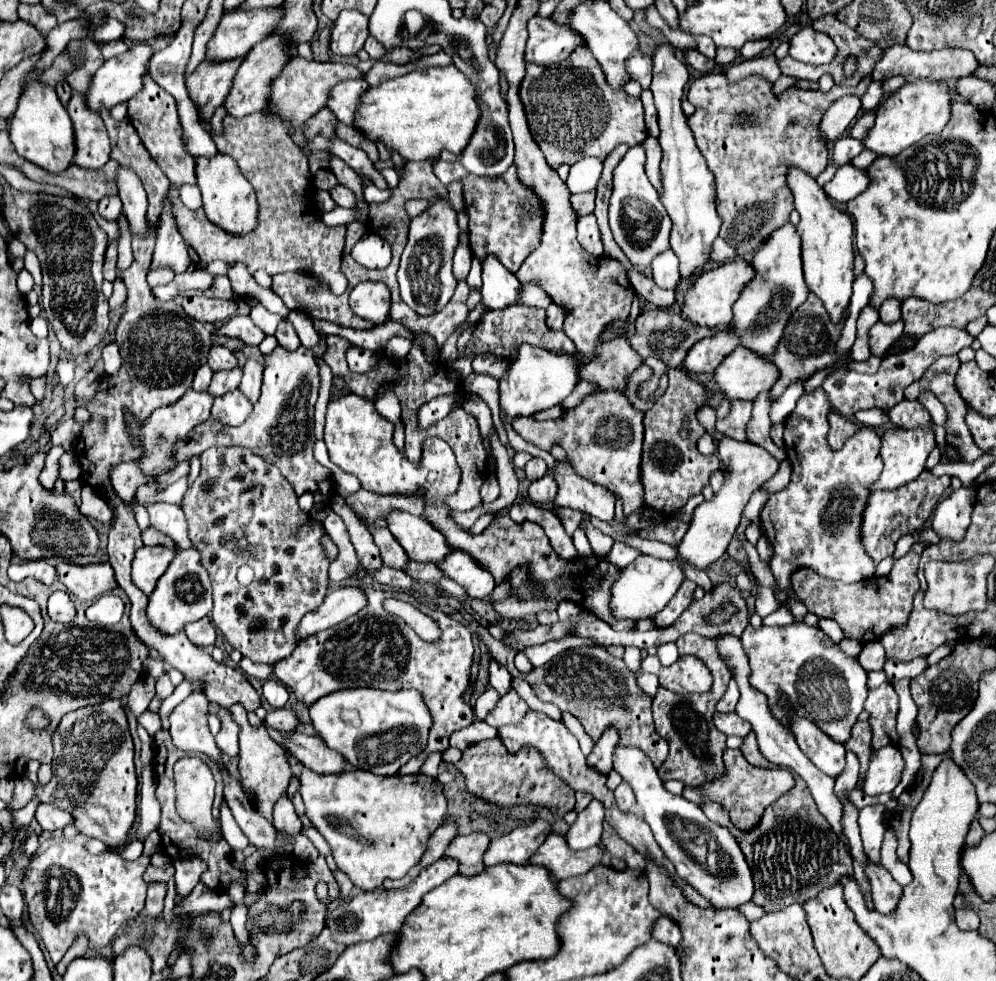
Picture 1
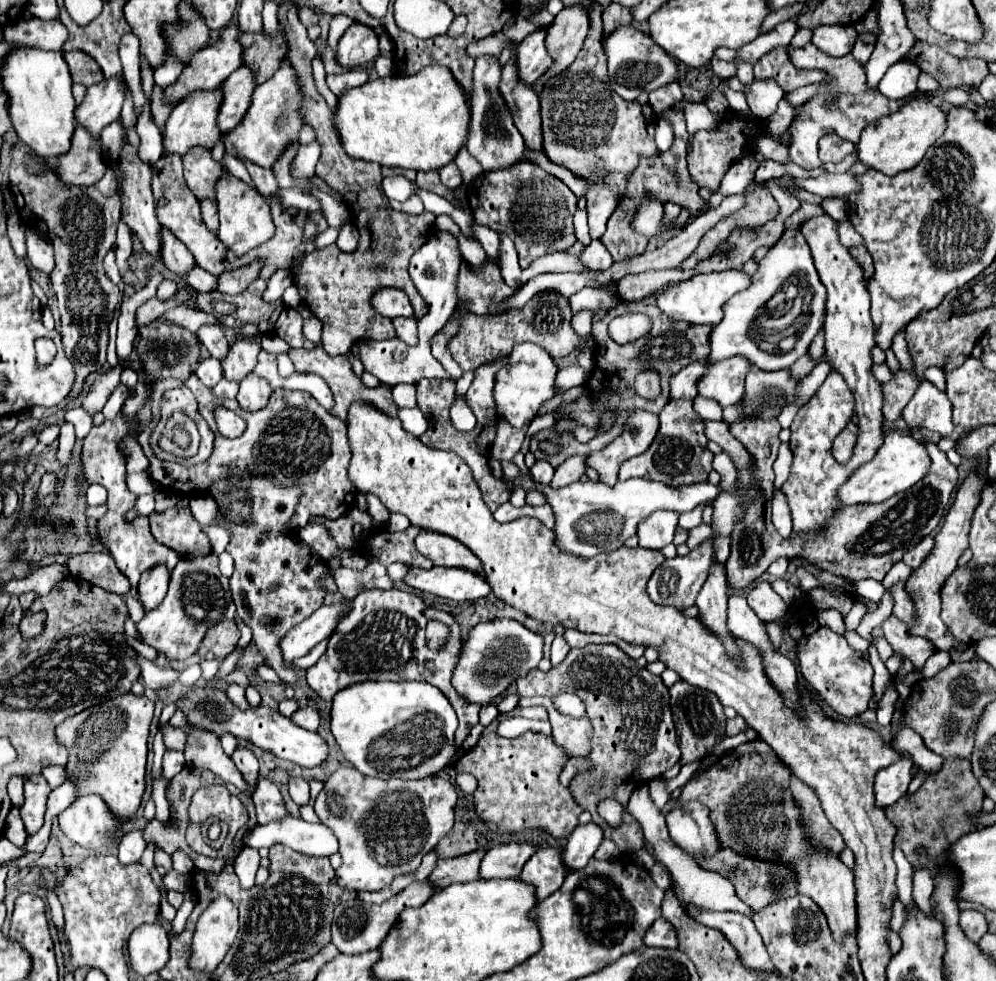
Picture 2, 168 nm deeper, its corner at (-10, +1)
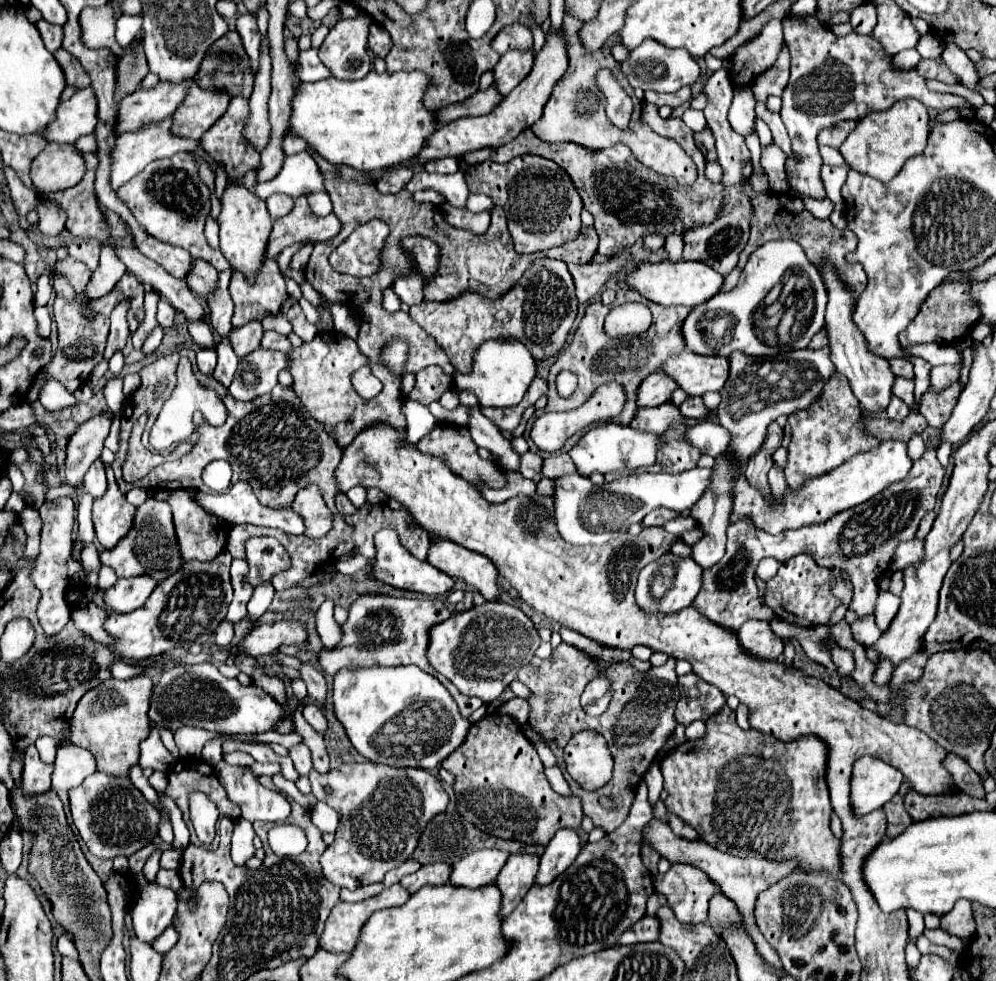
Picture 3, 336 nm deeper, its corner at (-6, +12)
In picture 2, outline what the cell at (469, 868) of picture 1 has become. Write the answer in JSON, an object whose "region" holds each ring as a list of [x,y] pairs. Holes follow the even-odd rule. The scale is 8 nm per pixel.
{"region":[[[472,851],[466,855],[440,859],[438,867],[430,873],[430,881],[438,887],[446,887],[452,883],[468,883],[476,881],[480,877],[480,861],[484,857],[484,851]]]}

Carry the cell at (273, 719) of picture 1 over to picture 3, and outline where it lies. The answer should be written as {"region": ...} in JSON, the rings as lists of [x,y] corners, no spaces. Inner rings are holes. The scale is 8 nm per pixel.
{"region":[[[306,704],[306,706],[304,706],[304,718],[306,718],[306,722],[308,722],[318,734],[324,734],[324,732],[326,732],[326,728],[328,728],[326,718],[324,718],[322,710],[320,710],[316,704]]]}

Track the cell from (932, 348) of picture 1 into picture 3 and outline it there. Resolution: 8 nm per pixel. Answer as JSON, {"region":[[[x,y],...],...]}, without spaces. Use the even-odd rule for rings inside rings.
{"region":[[[892,398],[892,402],[890,402],[890,406],[886,408],[886,414],[888,414],[888,418],[890,420],[898,420],[898,422],[902,422],[908,414],[910,414],[910,410],[908,410],[908,406],[900,400],[900,398]]]}

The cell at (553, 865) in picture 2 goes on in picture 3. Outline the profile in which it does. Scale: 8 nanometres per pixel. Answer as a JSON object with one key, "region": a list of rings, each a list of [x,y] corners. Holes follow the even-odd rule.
{"region":[[[514,854],[506,860],[502,872],[494,880],[494,884],[502,892],[500,916],[508,916],[518,906],[518,902],[532,888],[536,872],[538,872],[538,856]]]}

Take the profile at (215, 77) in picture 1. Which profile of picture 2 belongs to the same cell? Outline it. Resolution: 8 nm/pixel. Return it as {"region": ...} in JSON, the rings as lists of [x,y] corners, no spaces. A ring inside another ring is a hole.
{"region":[[[216,87],[212,91],[204,91],[198,89],[194,93],[190,93],[180,105],[174,107],[174,111],[170,113],[170,119],[166,123],[166,129],[162,133],[164,137],[164,153],[186,153],[192,147],[206,147],[212,149],[214,143],[220,137],[220,129],[218,129],[218,113],[220,113],[220,105],[222,105],[222,87]]]}

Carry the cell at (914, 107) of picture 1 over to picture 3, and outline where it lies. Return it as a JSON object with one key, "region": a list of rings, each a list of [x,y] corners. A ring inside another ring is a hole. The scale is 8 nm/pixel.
{"region":[[[900,100],[890,110],[870,112],[870,116],[858,120],[856,128],[850,132],[850,136],[842,142],[838,150],[844,156],[848,170],[856,170],[876,180],[888,182],[902,170],[908,158],[924,152],[928,130],[930,126],[926,108],[918,100]]]}

